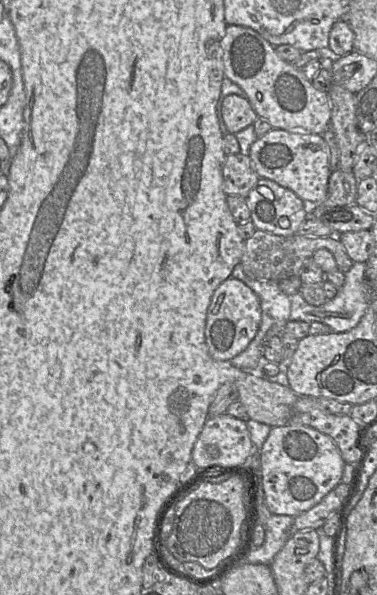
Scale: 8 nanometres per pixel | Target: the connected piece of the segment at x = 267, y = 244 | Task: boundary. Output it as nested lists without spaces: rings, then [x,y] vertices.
[[[256,229],[253,235],[245,240],[244,253],[241,259],[244,273],[254,280],[282,281],[292,276],[299,276],[303,263],[319,249],[327,249],[335,258],[338,270],[346,273],[353,265],[338,236],[309,237],[300,234],[279,236]]]

